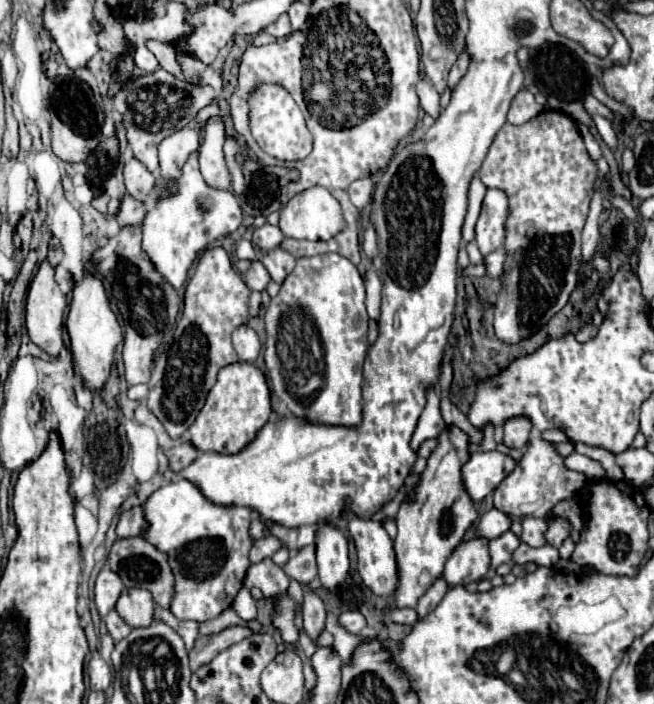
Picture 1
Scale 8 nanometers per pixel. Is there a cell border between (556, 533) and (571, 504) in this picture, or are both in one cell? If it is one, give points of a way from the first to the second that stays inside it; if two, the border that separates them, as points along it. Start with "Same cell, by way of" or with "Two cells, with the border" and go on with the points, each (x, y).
Two cells, with the border (550, 514), (553, 517), (561, 517), (561, 519), (569, 521), (569, 525), (571, 526), (570, 537)

